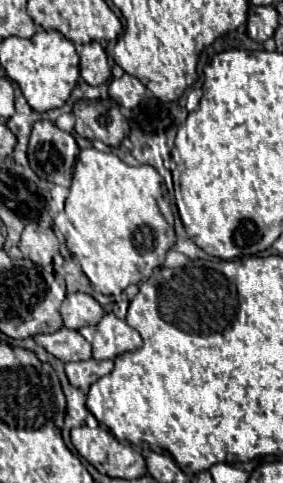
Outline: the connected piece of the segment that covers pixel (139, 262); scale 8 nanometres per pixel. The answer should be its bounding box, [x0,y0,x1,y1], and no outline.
[54,148,176,296]

